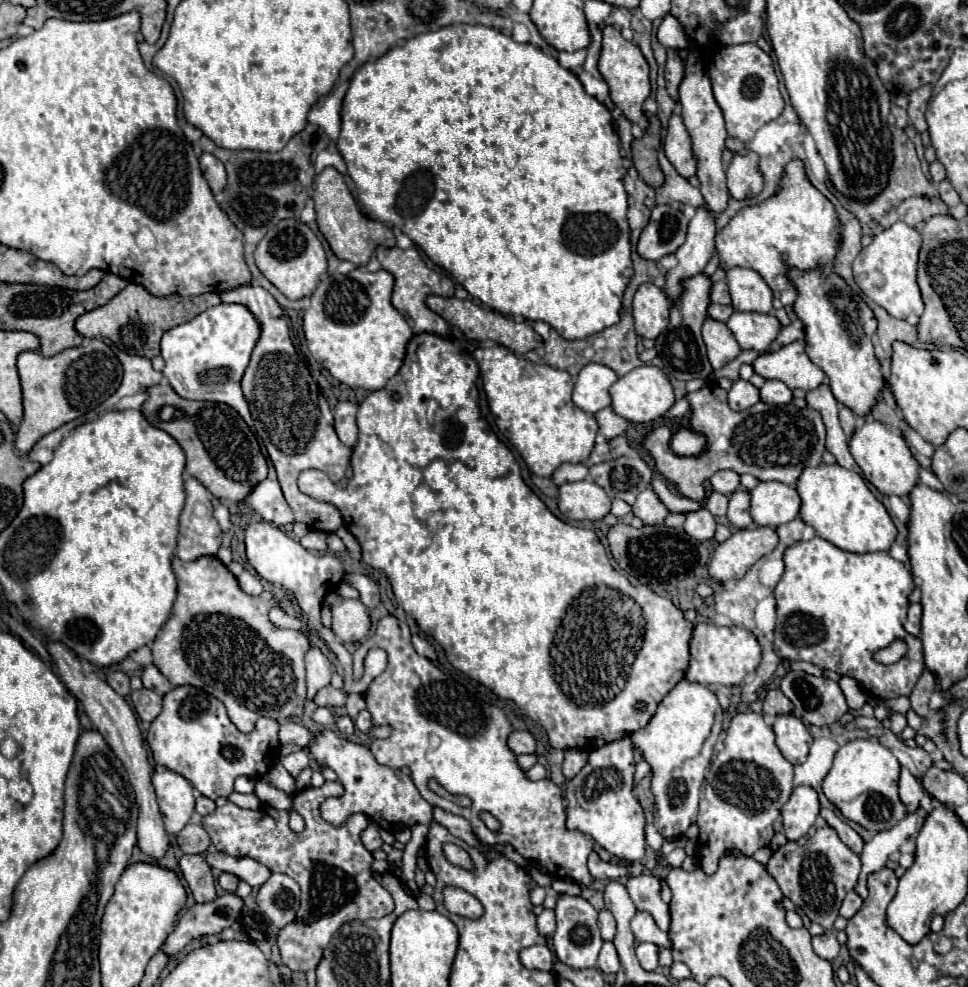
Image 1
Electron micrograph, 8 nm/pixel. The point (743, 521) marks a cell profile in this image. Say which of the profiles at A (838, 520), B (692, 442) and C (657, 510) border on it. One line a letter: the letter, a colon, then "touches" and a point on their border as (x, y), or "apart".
A: apart
B: apart
C: apart

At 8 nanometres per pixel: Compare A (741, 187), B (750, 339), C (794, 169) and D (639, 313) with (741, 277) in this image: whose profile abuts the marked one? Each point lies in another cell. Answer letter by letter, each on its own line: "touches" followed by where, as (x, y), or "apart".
A: apart
B: touches (753, 310)
C: touches (756, 272)
D: apart

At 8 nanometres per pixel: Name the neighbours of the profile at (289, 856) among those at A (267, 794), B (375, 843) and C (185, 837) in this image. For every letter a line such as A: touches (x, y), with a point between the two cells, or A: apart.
A: touches (276, 808)
B: touches (362, 841)
C: touches (206, 832)

